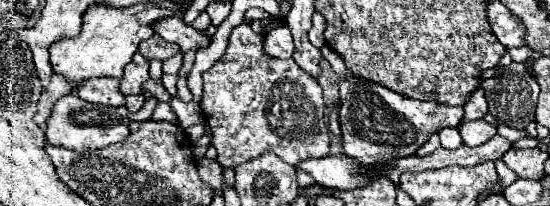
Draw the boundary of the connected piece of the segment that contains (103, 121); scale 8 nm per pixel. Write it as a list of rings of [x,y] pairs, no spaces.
[[[70,92],[62,96],[54,108],[52,114],[46,120],[46,140],[52,146],[64,146],[74,152],[88,152],[88,150],[98,150],[104,146],[110,146],[114,142],[122,142],[130,134],[130,118],[128,110],[124,106],[112,108],[112,106],[96,106],[80,100],[76,92]]]

